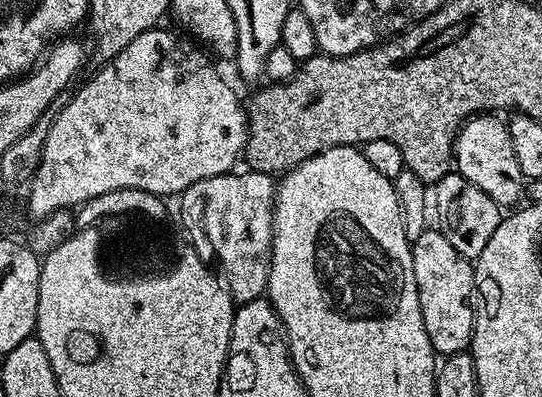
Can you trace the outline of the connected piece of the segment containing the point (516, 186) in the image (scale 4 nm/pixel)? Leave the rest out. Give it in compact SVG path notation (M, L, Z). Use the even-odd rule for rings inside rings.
M487 112L475 114L473 118L463 122L458 138L454 141L453 165L457 173L476 184L480 192L488 192L488 196L492 196L499 208L514 208L523 201L524 179L520 172L520 163L516 160L516 152L512 149L509 125L498 118L501 117L497 113Z

